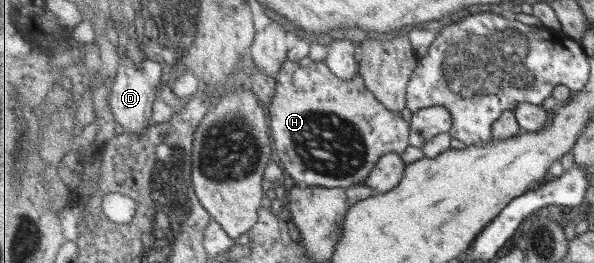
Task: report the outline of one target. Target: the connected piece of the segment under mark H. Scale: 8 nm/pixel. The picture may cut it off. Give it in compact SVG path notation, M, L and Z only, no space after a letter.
M306 57L298 63L294 63L292 60L283 65L277 80L277 88L275 89L275 98L272 99L267 105L267 110L271 117L271 132L274 134L274 150L279 159L284 164L284 170L296 181L299 185L305 185L310 187L326 187L326 188L348 188L350 186L359 185L369 178L370 172L374 170L374 166L378 165L382 156L390 153L401 153L410 145L410 124L404 122L404 118L399 113L388 110L380 100L374 97L374 94L370 90L366 89L364 80L361 78L361 74L357 74L357 78L352 81L342 81L337 74L330 71L330 68L325 61L320 63L312 62L310 58Z

